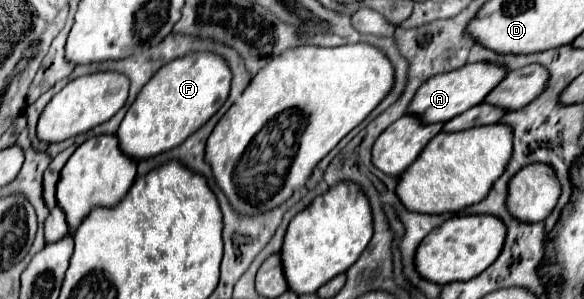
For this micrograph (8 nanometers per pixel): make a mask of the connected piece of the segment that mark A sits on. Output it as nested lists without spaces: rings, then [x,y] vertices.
[[[493,62],[465,64],[457,70],[437,74],[437,76],[429,78],[417,90],[417,96],[413,98],[413,102],[409,106],[409,114],[415,114],[415,116],[419,116],[421,120],[427,120],[427,122],[451,120],[451,118],[467,112],[469,108],[481,104],[487,98],[487,94],[491,94],[501,84],[501,80],[505,80],[505,76],[507,76],[507,68],[493,64]]]

